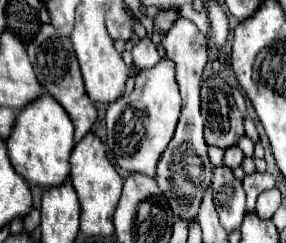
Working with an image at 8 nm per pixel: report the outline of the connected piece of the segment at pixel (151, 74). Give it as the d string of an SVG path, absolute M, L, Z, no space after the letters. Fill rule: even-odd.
M161 57L161 61L155 67L139 71L135 81L137 83L135 83L133 93L119 97L107 109L107 117L105 117L105 121L107 121L107 147L109 147L109 153L115 155L115 163L121 169L155 177L157 161L163 155L163 151L167 149L171 135L175 133L179 113L181 113L182 99L179 87L177 87L177 79L175 79L175 63L169 57ZM127 107L143 107L143 111L147 111L147 127L143 127L143 135L147 135L147 139L143 139L143 143L139 143L139 151L135 151L135 159L123 159L123 147L119 147L119 139L115 139L115 127L119 127L119 115L123 115L123 111L127 111Z

